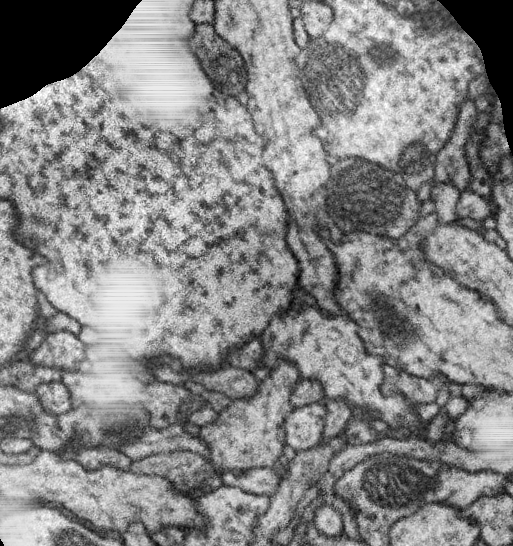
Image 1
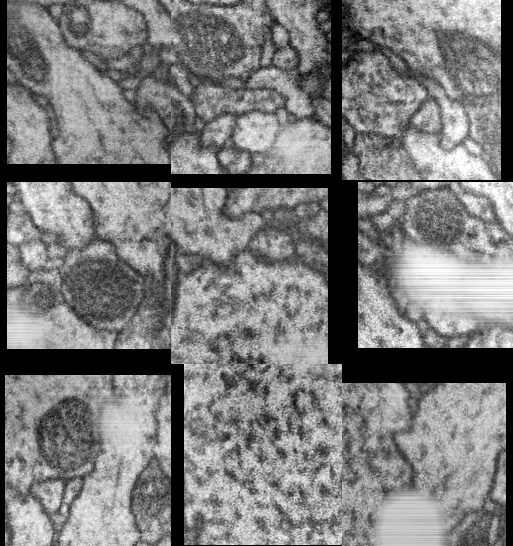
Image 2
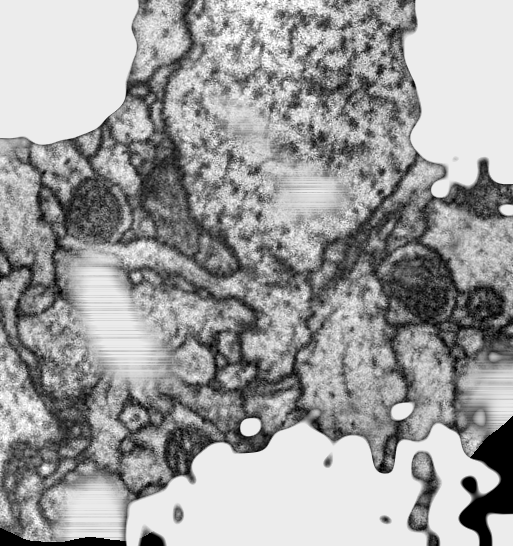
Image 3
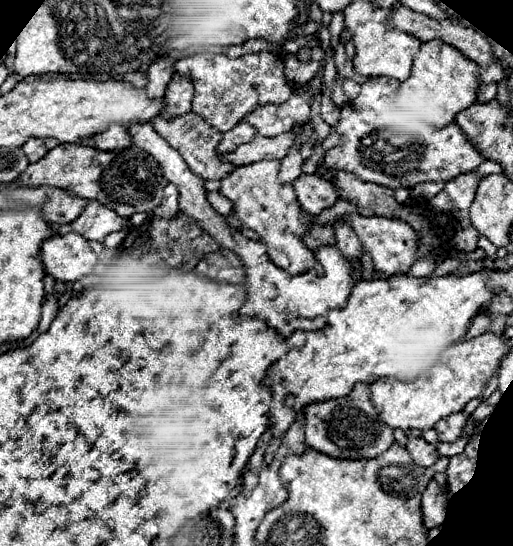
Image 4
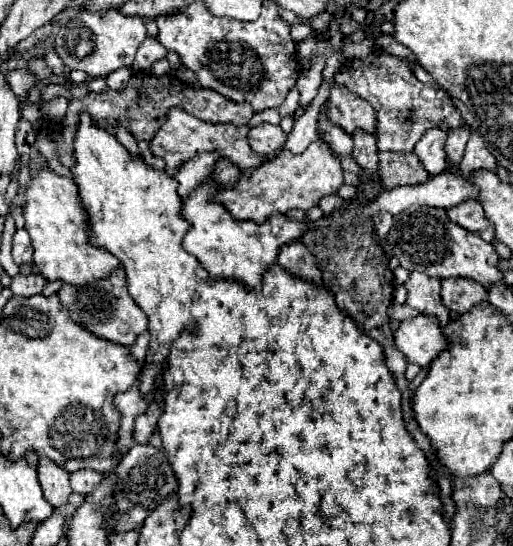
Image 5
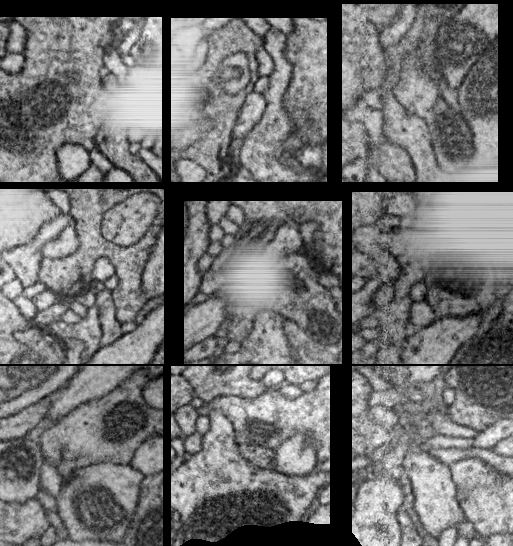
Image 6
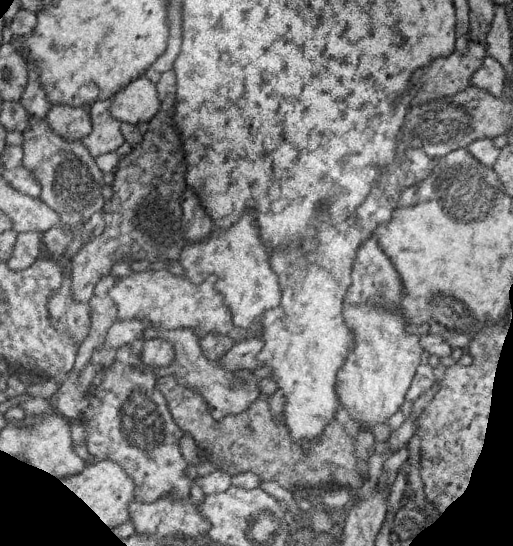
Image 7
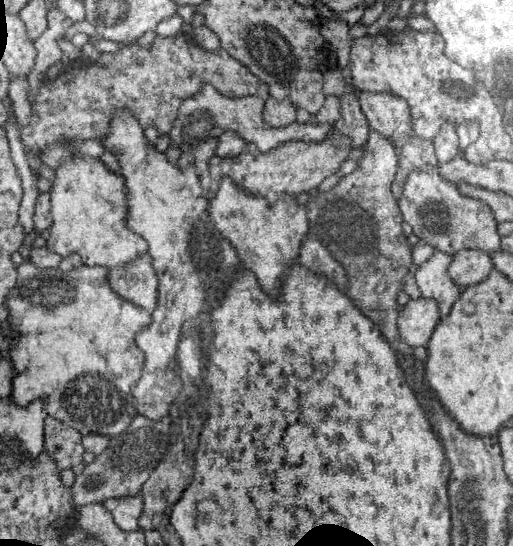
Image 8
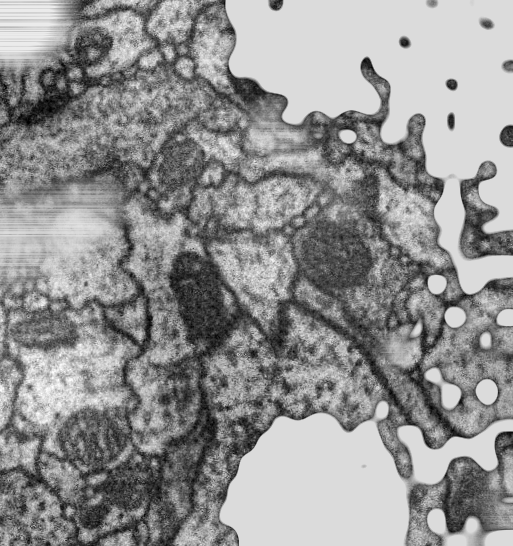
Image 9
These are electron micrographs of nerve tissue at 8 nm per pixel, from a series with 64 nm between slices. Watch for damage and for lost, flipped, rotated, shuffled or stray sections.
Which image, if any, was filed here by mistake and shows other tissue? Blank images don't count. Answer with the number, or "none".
6

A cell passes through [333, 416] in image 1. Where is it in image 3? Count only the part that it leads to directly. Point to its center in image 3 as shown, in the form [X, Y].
[231, 377]

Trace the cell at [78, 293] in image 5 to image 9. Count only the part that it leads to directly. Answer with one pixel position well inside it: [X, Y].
[132, 320]

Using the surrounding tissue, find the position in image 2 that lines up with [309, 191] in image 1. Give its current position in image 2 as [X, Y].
[146, 323]

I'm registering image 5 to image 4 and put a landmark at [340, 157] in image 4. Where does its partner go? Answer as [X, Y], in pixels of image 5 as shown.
[267, 94]

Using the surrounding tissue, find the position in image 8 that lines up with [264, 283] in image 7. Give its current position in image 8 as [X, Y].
[222, 223]

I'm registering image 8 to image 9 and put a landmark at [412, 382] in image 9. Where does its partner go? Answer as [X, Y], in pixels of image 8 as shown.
[419, 360]

